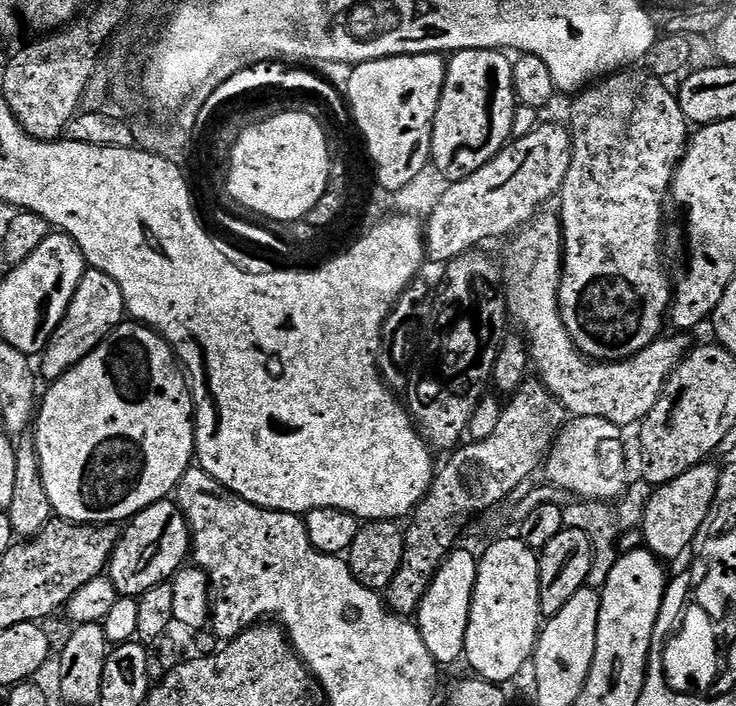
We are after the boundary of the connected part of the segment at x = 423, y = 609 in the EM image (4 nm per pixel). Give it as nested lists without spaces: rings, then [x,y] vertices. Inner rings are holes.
[[[460,546],[445,558],[440,564],[439,571],[436,572],[436,579],[432,580],[419,608],[414,613],[414,623],[420,629],[422,638],[426,642],[426,648],[430,650],[430,654],[441,666],[452,664],[456,659],[459,661],[464,655],[470,606],[472,605],[472,595],[478,574],[478,563],[476,562],[469,565],[456,564],[459,560],[466,559],[467,556],[467,550]],[[447,576],[448,581],[445,584],[440,584]]]

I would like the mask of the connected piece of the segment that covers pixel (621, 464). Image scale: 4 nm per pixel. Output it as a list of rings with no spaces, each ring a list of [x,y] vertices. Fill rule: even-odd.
[[[572,416],[556,435],[556,441],[542,465],[542,476],[553,488],[561,488],[565,494],[581,501],[613,501],[624,495],[630,485],[628,478],[628,456],[624,453],[624,436],[621,425],[606,418]]]

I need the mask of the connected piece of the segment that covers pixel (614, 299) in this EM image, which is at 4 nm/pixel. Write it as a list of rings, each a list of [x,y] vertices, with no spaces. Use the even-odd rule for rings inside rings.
[[[621,70],[583,89],[583,91],[581,91],[579,95],[577,95],[575,99],[573,99],[577,100],[572,104],[572,124],[570,123],[570,131],[572,134],[572,161],[570,162],[570,170],[566,170],[564,185],[560,187],[560,191],[558,193],[558,201],[560,200],[560,209],[558,209],[558,215],[564,229],[564,276],[560,279],[560,313],[562,314],[562,318],[564,319],[566,330],[570,334],[570,338],[576,344],[576,349],[580,352],[583,352],[584,355],[593,362],[628,360],[632,356],[638,355],[639,352],[646,346],[650,346],[652,343],[654,343],[654,341],[661,339],[662,333],[665,331],[665,329],[663,330],[664,320],[666,324],[666,317],[669,315],[672,306],[672,298],[674,295],[673,281],[671,279],[668,281],[668,272],[666,269],[664,269],[663,262],[660,261],[660,239],[662,239],[664,236],[664,199],[666,201],[669,199],[672,180],[676,174],[676,167],[679,166],[681,160],[684,159],[684,154],[688,150],[688,145],[690,143],[690,125],[688,119],[685,118],[682,114],[677,93],[673,91],[673,89],[671,92],[671,90],[668,89],[666,85],[664,85],[667,83],[665,83],[665,81],[661,79],[661,77],[651,75],[644,70],[641,70],[641,72],[636,71],[640,70]]]

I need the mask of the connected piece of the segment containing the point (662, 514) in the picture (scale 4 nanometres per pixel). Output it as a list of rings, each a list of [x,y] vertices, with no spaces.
[[[707,460],[698,467],[692,467],[686,474],[670,482],[659,485],[652,495],[650,502],[647,504],[645,516],[642,520],[640,533],[644,540],[643,545],[648,551],[653,552],[661,560],[669,562],[680,557],[684,552],[691,549],[691,545],[697,532],[702,526],[706,525],[709,515],[712,513],[716,501],[716,489],[718,488],[719,469],[712,464],[713,461]]]

